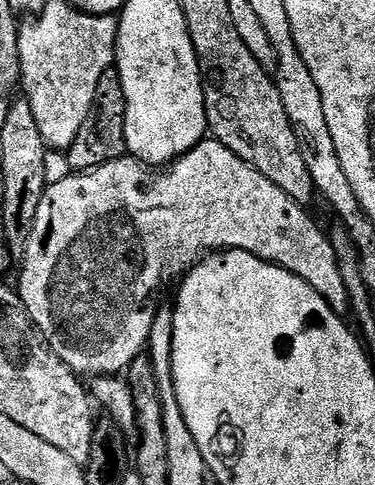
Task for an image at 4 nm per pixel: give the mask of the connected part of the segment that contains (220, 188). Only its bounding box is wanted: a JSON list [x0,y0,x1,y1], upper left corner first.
[19,139,349,379]

